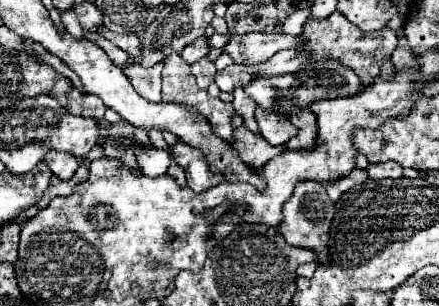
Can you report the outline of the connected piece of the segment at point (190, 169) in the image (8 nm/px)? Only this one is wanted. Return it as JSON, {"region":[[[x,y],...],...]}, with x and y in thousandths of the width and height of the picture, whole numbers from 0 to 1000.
{"region":[[[405,464],[387,484],[387,497],[401,516],[401,529],[419,549],[428,614],[437,614],[442,627],[465,627],[492,601],[515,595],[510,569],[492,569],[474,549],[469,510],[460,510],[446,484],[433,484],[433,477]]]}

